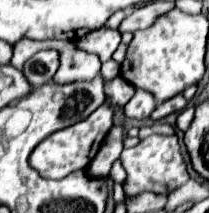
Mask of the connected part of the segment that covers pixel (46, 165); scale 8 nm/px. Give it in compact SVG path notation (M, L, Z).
M106 100L100 108L96 108L90 118L80 120L80 124L72 124L68 128L62 128L54 134L50 134L46 140L42 140L30 155L29 163L42 176L42 178L54 178L60 180L64 176L68 176L74 170L86 168L90 164L90 160L94 158L94 154L100 150L102 140L106 138L108 130L112 128L112 106Z

